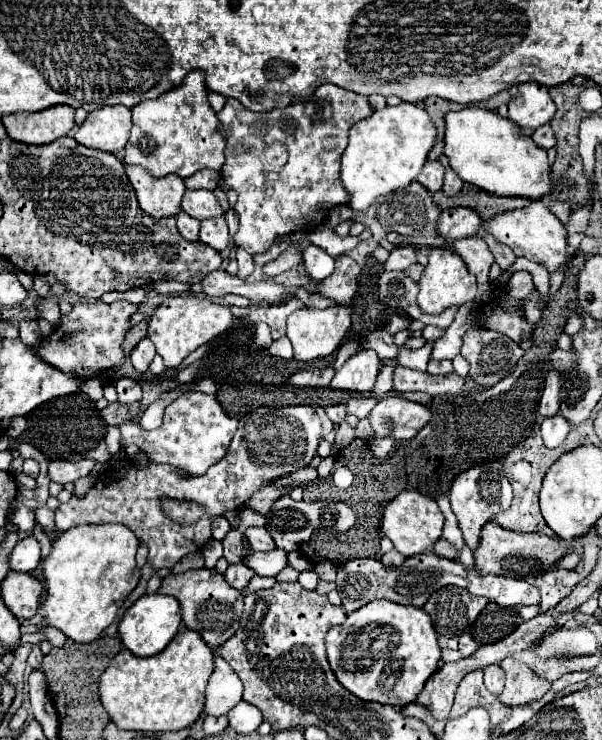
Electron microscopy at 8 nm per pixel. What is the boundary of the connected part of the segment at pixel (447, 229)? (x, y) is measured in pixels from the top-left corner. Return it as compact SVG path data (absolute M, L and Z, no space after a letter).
M453 207L441 211L437 221L437 235L445 241L463 239L469 235L477 235L481 231L481 219L469 207Z

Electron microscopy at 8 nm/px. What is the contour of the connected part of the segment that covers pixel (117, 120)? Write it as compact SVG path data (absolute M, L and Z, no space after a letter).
M109 105L87 115L85 123L75 133L75 141L79 145L117 155L129 141L129 129L131 109L123 105Z

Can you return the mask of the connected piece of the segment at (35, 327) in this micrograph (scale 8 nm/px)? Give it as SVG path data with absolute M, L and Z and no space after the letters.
M23 319L21 323L19 323L19 337L21 337L21 341L23 343L27 343L27 345L37 345L37 341L41 341L41 333L39 333L41 329L39 329L39 323L37 323L37 319Z

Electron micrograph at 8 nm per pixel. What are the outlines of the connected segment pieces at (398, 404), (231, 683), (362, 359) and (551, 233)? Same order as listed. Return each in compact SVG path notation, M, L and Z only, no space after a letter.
M393 395L381 399L373 407L373 411L369 413L369 421L375 435L393 435L395 439L407 441L413 439L431 421L431 409L423 403L407 401Z
M215 655L215 671L207 685L207 703L205 703L205 715L221 717L227 715L229 709L233 709L241 701L243 683L235 675L235 671L229 667L229 663Z
M361 349L355 353L333 377L333 389L349 389L349 391L373 391L373 383L379 373L377 353L369 349Z
M533 201L527 207L513 209L513 211L507 211L507 213L499 213L493 219L483 221L483 229L489 235L493 235L499 243L511 247L517 257L525 257L529 261L541 263L541 265L547 267L547 271L555 271L561 265L565 265L565 259L567 259L565 225L541 201Z

